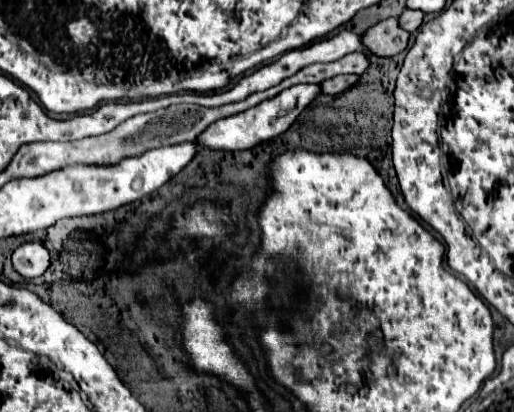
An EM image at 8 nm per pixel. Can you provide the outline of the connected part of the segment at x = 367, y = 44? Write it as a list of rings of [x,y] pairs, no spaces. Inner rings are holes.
[[[386,19],[360,35],[362,47],[376,57],[392,57],[406,49],[410,33],[398,27],[398,19]]]

